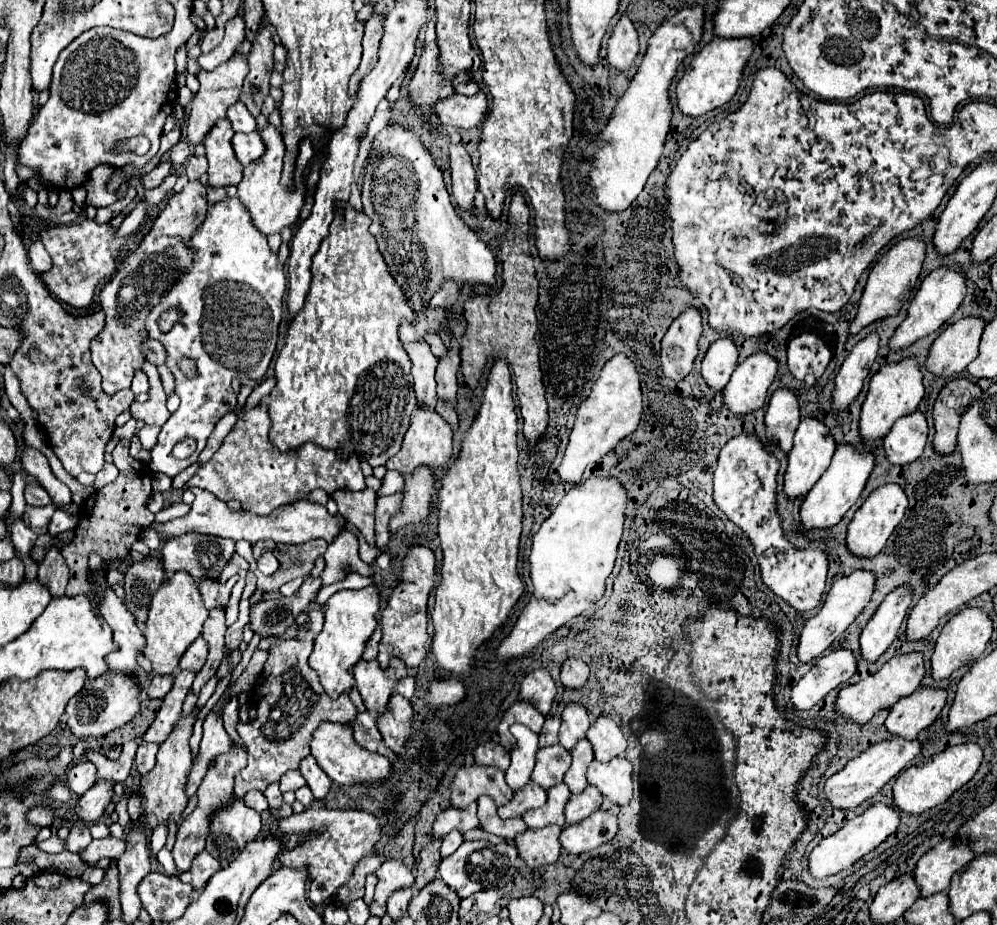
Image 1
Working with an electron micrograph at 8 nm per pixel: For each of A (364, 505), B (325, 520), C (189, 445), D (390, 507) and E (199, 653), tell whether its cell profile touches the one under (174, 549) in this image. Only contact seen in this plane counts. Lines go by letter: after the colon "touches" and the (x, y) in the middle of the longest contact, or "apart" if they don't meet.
A: apart
B: touches (201, 533)
C: apart
D: apart
E: apart

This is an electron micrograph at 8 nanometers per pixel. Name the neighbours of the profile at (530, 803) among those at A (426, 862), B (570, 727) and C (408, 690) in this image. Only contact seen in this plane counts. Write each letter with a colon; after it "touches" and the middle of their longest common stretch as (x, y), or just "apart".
A: apart
B: apart
C: apart

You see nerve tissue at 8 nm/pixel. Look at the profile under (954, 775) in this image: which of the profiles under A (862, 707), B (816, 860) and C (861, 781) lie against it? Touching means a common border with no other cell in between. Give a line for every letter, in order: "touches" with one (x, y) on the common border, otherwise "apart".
A: apart
B: touches (897, 807)
C: touches (903, 770)

